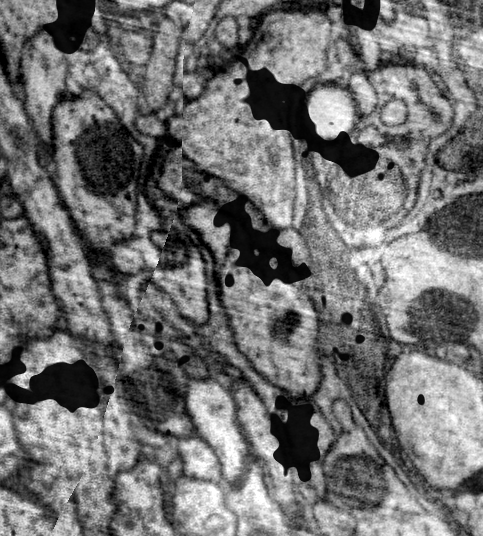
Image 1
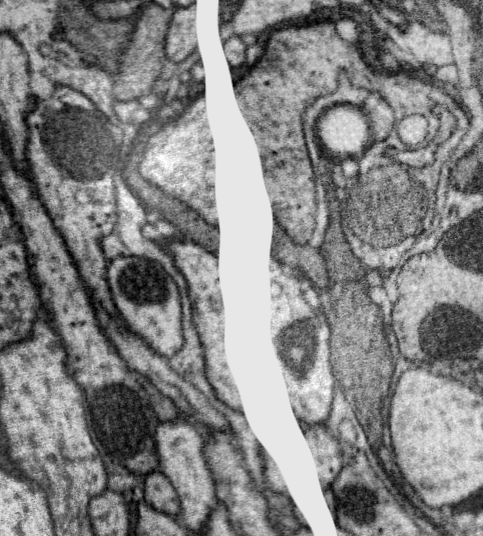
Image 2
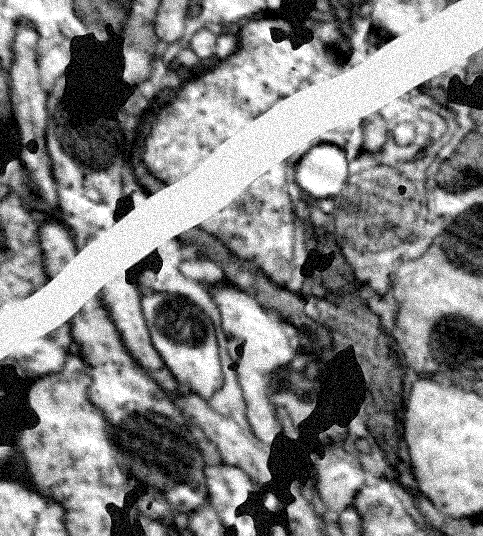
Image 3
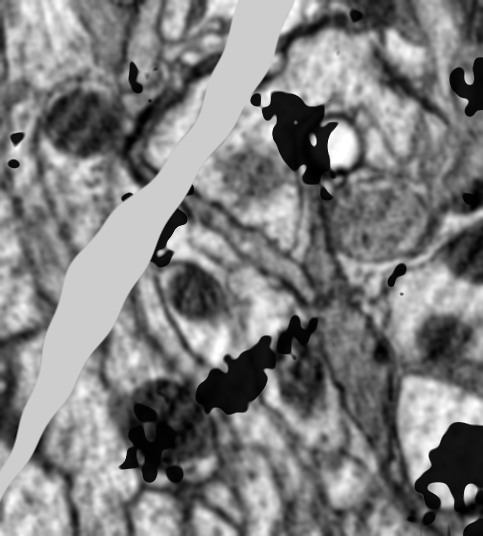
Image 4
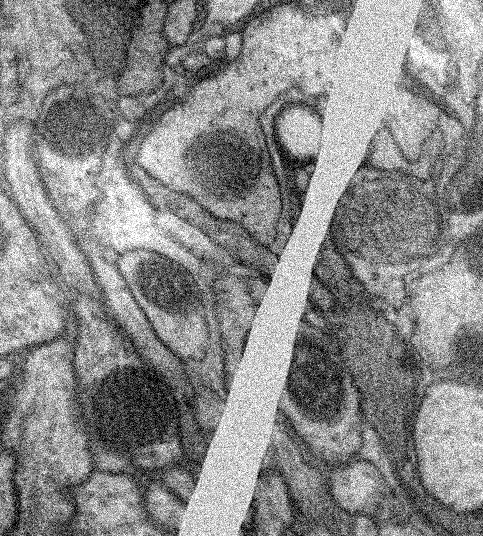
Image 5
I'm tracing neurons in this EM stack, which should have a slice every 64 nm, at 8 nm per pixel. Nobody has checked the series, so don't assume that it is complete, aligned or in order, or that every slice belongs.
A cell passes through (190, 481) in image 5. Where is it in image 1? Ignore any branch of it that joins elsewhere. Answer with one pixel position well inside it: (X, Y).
(200, 462)

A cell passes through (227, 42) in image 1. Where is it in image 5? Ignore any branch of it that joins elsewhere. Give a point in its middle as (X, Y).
(216, 49)

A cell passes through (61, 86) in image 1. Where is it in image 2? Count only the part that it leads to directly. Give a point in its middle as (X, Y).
(7, 60)

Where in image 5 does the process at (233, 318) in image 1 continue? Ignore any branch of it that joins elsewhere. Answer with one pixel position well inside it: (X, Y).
(308, 385)

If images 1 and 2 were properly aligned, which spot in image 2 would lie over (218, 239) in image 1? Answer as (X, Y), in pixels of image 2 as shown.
(189, 267)

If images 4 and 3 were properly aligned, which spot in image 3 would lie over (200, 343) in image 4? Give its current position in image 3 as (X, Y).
(189, 375)

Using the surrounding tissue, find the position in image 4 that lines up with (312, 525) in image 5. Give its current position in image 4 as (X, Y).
(306, 527)

